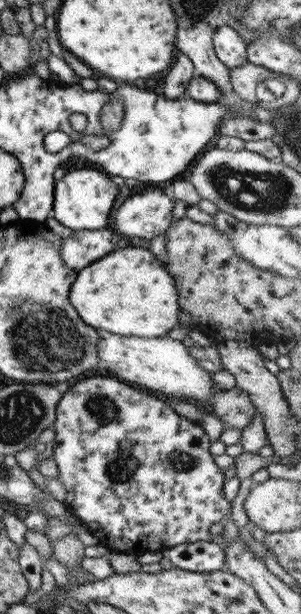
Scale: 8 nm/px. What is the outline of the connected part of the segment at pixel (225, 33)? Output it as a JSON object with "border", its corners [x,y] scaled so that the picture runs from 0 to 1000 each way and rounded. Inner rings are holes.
{"border":[[[728,39],[704,57],[704,78],[721,96],[761,112],[817,99],[817,72],[761,42]]]}

